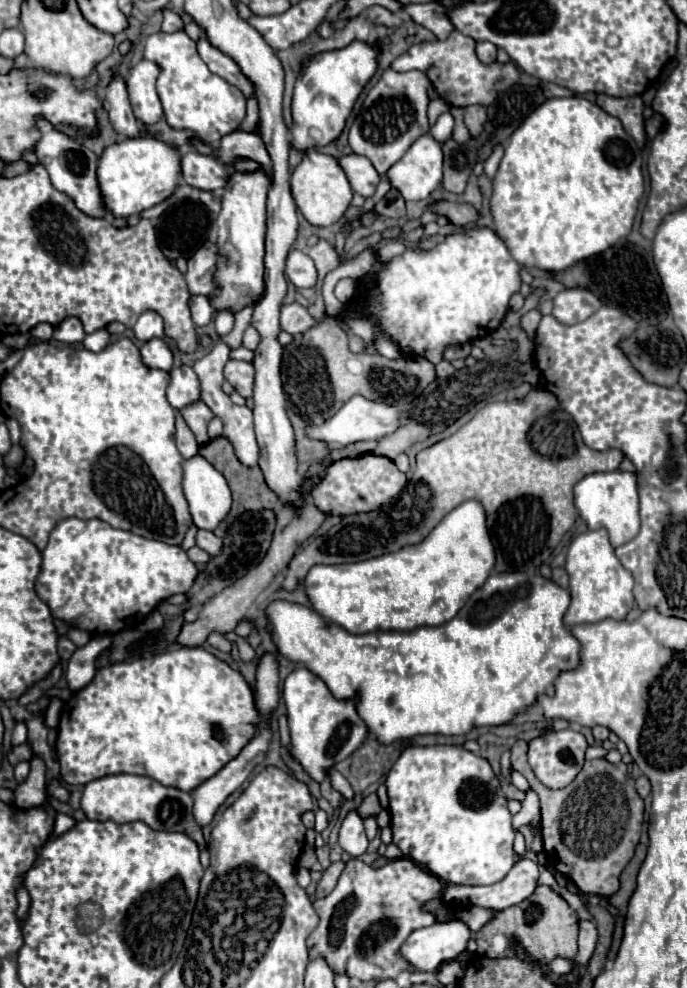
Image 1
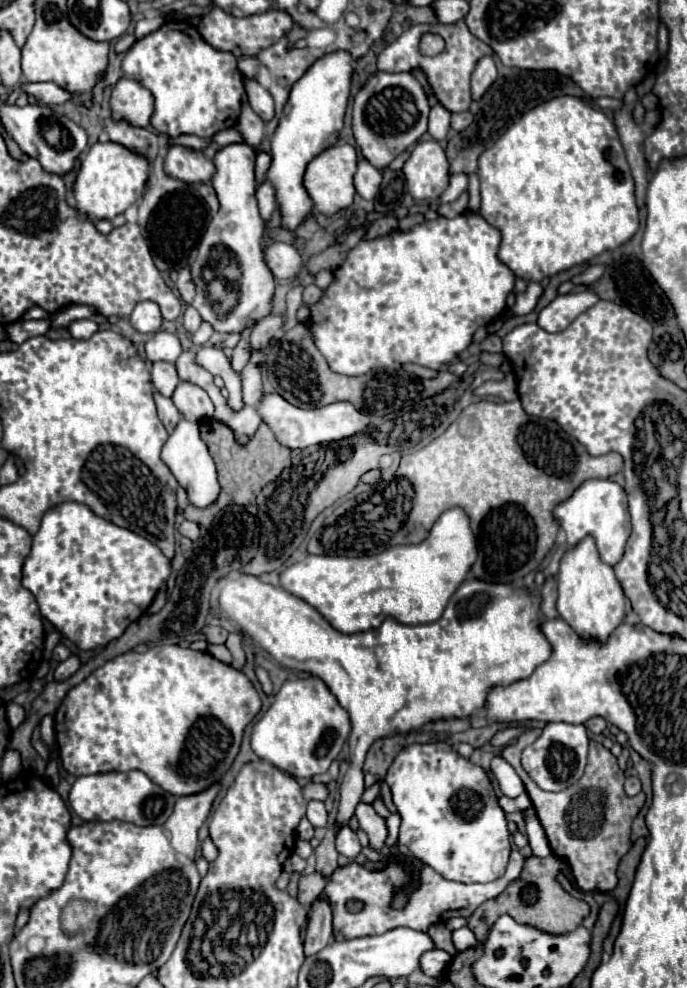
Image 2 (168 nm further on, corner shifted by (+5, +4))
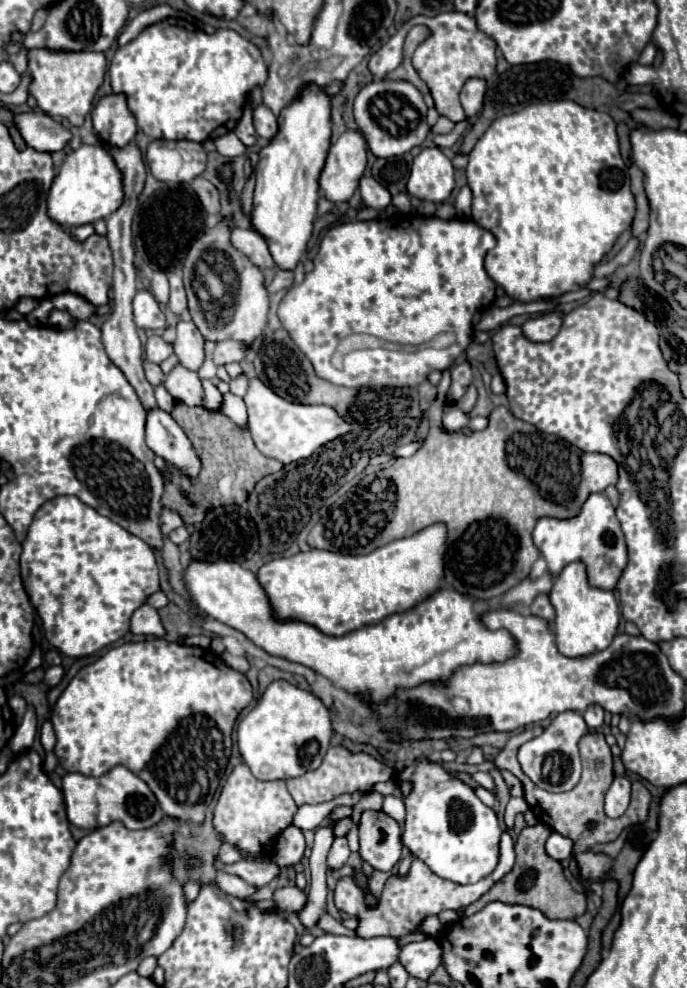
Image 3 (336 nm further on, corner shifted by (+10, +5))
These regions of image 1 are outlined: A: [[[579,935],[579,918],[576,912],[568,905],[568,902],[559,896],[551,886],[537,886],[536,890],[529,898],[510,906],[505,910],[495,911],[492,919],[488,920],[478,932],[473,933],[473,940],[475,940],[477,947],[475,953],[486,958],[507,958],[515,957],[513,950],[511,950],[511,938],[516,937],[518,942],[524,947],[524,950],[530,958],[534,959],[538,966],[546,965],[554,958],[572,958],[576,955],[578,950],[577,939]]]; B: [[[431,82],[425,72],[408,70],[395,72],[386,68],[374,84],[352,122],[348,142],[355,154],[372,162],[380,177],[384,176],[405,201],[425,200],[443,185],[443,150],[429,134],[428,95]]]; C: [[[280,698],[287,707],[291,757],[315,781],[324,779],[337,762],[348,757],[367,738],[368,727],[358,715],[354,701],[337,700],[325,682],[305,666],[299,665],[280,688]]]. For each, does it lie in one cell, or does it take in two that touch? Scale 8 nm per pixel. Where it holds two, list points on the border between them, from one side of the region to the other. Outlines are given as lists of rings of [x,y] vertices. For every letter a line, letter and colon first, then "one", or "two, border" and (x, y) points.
A: one
B: two, border (428, 134), (423, 133), (386, 171), (385, 176)
C: one

